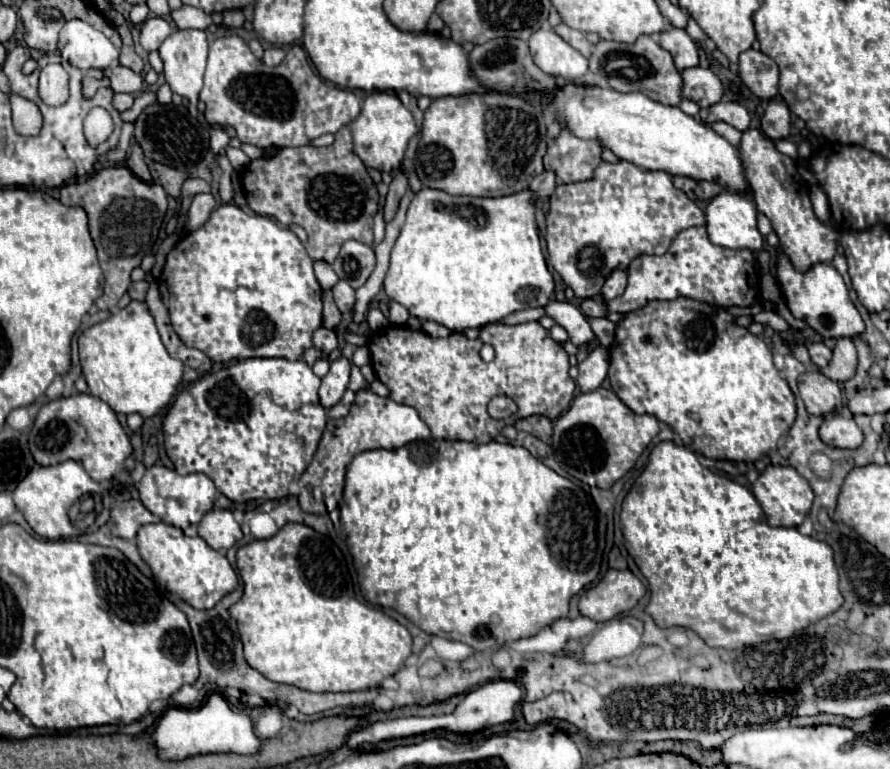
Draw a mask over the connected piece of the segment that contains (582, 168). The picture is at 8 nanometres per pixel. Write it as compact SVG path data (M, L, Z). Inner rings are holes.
M565 126L561 134L549 140L543 158L545 170L555 172L557 184L575 184L595 178L597 166L603 162L603 144L599 140L583 140L571 134Z

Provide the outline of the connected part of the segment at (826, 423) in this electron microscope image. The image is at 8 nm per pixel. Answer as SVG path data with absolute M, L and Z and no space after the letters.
M831 414L823 420L819 428L819 438L831 448L859 448L863 444L863 432L855 424L853 418L843 418L839 414Z

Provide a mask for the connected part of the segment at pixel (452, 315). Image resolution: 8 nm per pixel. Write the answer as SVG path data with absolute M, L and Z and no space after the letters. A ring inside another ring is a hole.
M421 188L415 194L415 198L407 210L405 226L403 226L403 230L401 230L401 234L399 234L393 250L391 250L391 266L387 270L383 290L387 292L387 296L391 300L405 306L411 316L415 316L419 320L433 320L433 322L449 328L451 332L463 332L467 328L481 328L481 326L487 326L491 322L503 320L511 312L535 308L535 306L545 306L553 296L553 276L547 270L545 256L541 250L539 228L535 222L535 206L531 204L531 192L523 190L523 192L517 192L511 196L501 196L501 198L471 198L471 196L451 196L443 190L433 190L433 188Z

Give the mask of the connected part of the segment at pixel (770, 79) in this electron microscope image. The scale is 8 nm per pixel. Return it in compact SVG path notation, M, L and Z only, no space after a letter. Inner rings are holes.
M745 50L739 56L741 82L761 100L773 100L779 92L779 68L759 50Z

